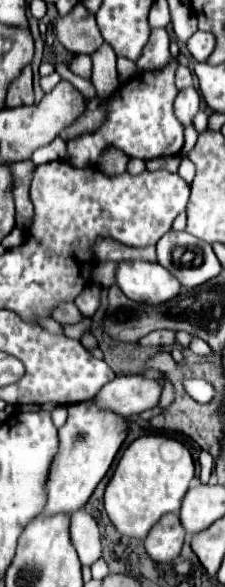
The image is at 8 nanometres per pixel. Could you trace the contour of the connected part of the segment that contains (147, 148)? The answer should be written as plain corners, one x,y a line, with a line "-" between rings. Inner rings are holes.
172,60
170,66
164,66
162,70
134,76
132,80
122,84
108,98
108,112
102,126
66,144
66,156
64,156
66,162
74,168
88,168
94,166
108,148
116,148
124,152
128,158
140,158
140,160
180,154
184,146
184,128
174,116
174,96
178,94
174,86
176,66
178,60

